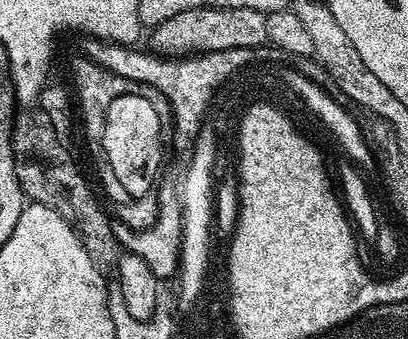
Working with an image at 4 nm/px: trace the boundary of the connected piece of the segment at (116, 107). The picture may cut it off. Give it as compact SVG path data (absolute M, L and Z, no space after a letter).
M117 96L109 105L105 116L104 155L109 156L111 166L115 166L115 174L119 174L119 182L127 186L129 196L152 193L153 183L161 174L159 161L163 158L162 134L156 110L144 96Z

